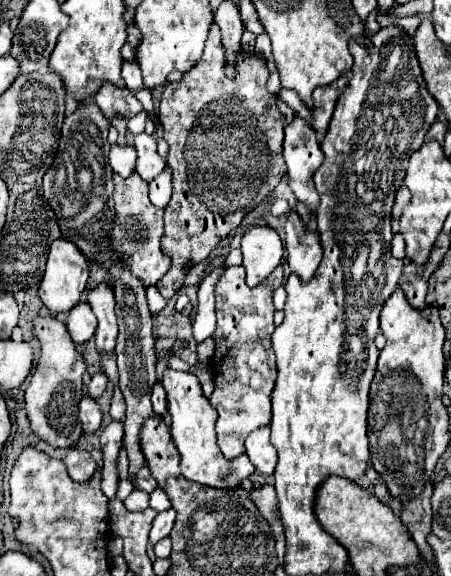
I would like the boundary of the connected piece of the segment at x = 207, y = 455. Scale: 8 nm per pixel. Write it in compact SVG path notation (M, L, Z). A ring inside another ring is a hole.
M174 369L164 371L162 385L168 393L168 413L170 413L170 429L172 429L172 441L180 451L180 467L182 475L190 481L196 481L200 485L218 487L218 489L233 490L240 487L240 483L254 473L254 465L246 454L239 455L236 459L224 459L224 455L218 449L216 443L216 409L210 405L210 401L204 397L202 387L198 383L198 377L192 373L182 373Z

